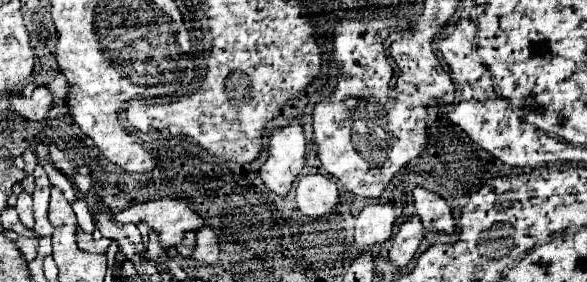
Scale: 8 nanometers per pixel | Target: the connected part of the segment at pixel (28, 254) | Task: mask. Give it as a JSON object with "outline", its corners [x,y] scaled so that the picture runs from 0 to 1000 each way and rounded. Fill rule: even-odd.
{"outline":[[[31,837],[27,865],[31,865],[34,894],[41,901],[41,922],[44,922],[44,929],[55,929],[55,922],[65,908],[65,865],[68,865],[68,851],[65,851],[65,844],[44,844],[44,837]]]}

